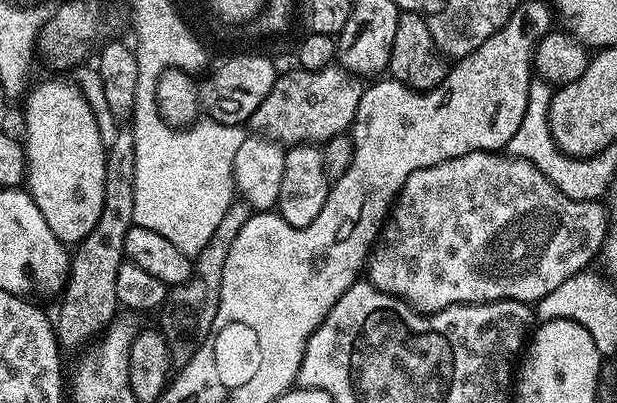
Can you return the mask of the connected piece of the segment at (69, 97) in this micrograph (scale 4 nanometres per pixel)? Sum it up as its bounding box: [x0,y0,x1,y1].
[21,81,107,247]

